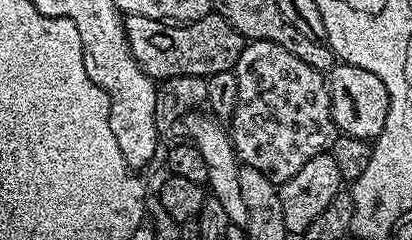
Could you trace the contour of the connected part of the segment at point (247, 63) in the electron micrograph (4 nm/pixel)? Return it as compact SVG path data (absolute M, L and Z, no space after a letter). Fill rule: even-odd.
M260 39L244 46L233 70L237 77L237 107L229 120L229 138L240 164L265 173L271 183L281 185L309 157L330 152L337 128L331 116L331 94L324 72L305 65L289 49Z

